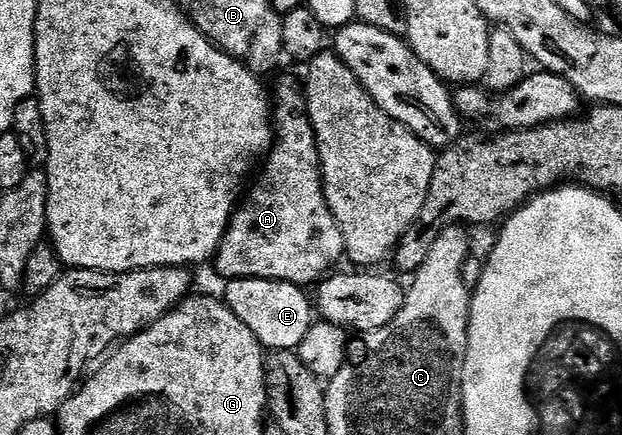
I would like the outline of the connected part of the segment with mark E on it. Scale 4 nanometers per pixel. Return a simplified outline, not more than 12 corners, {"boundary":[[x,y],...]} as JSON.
{"boundary":[[231,279],[224,302],[265,350],[314,324],[299,284]]}

